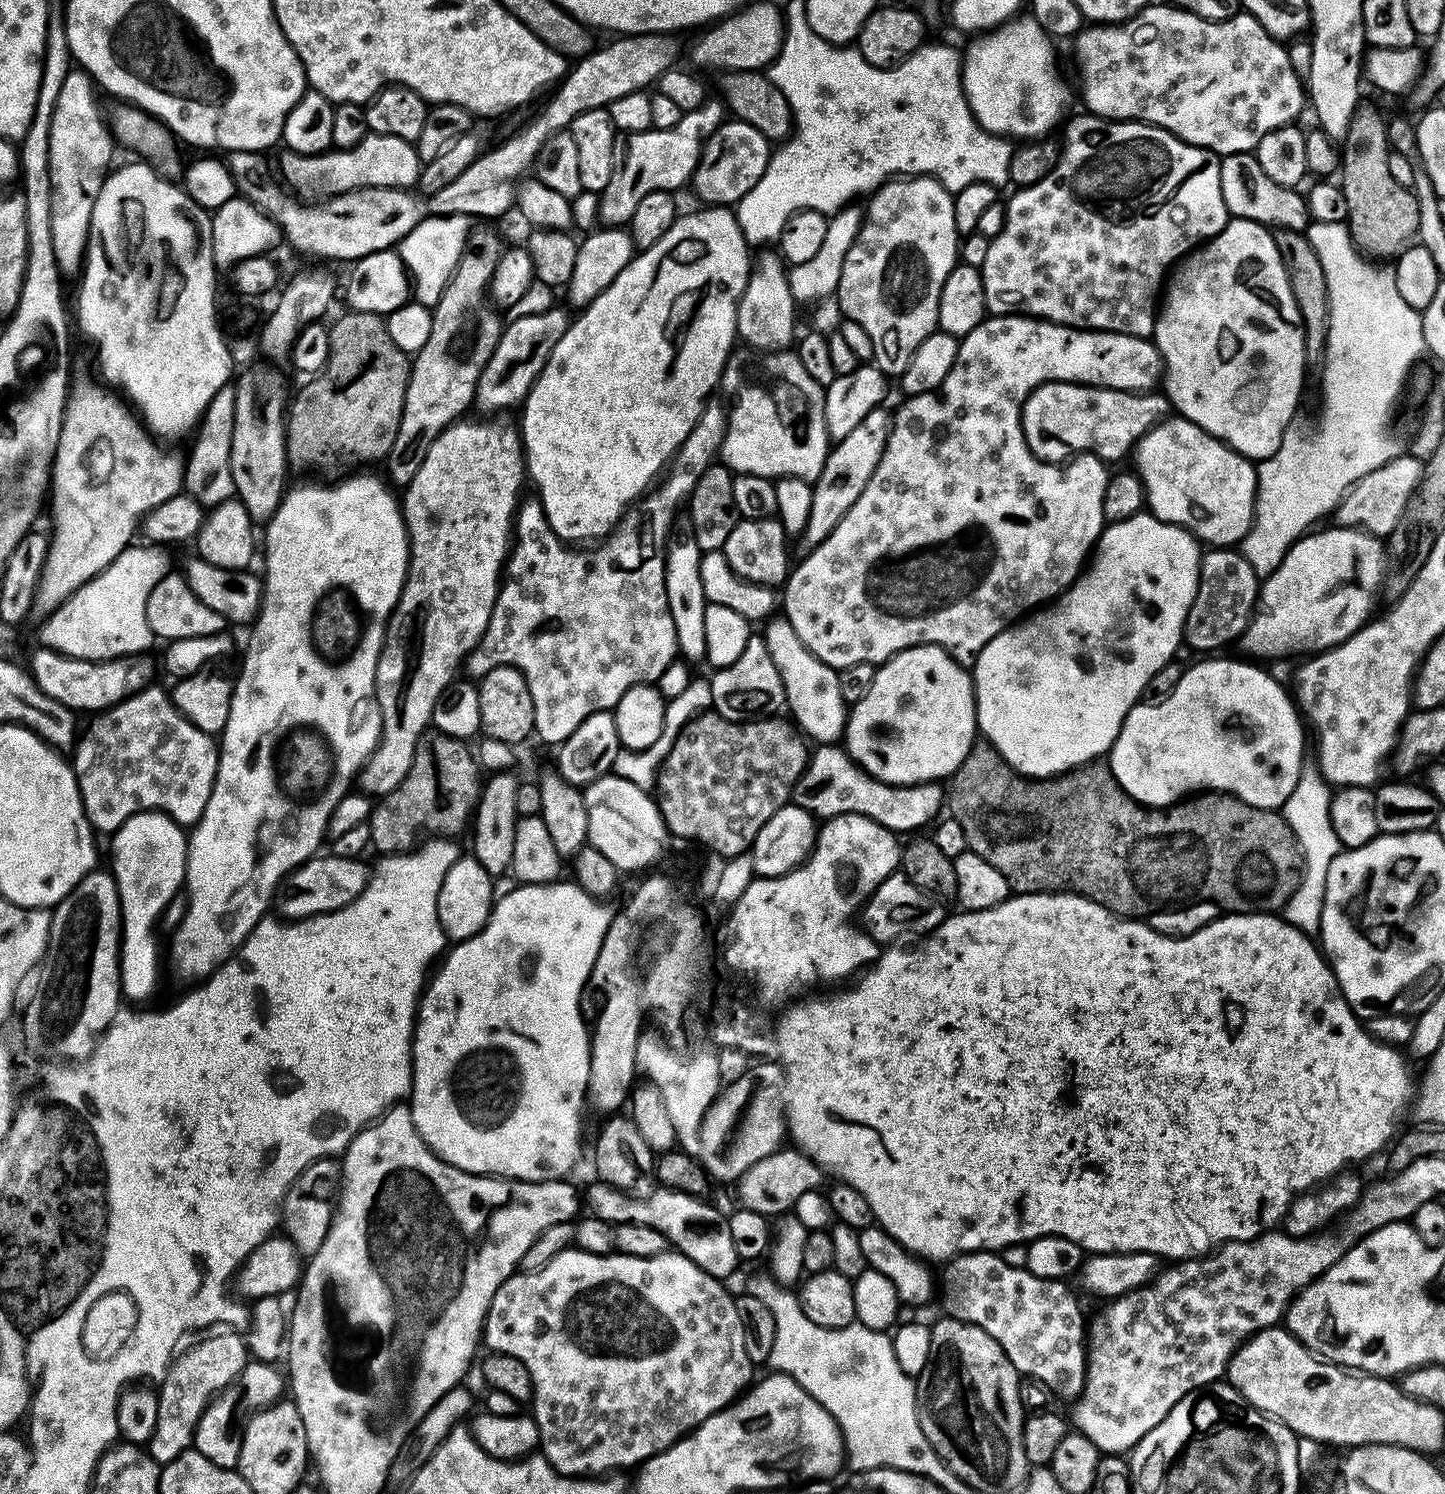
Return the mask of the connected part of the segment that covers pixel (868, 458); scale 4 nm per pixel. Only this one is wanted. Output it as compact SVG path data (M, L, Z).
M883 407L874 409L846 438L835 441L831 445L824 469L820 471L819 478L812 484L810 518L802 533L802 540L808 543L809 549L817 548L832 533L834 526L842 522L846 510L850 510L850 506L858 502L858 494L866 490L866 482L870 482L888 441L890 416L884 411Z

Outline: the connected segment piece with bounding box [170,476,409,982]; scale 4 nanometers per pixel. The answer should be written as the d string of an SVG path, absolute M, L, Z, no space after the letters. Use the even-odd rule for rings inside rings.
M348 476L337 482L333 488L324 484L308 484L305 488L285 491L284 501L278 506L272 519L267 521L264 532L264 602L260 605L260 615L254 621L256 633L248 644L248 653L244 656L244 665L240 668L240 677L235 677L230 702L230 718L218 740L220 765L216 771L214 790L202 818L191 829L188 836L188 861L184 867L184 884L188 888L188 909L184 912L184 921L180 929L172 936L170 956L180 956L184 960L184 972L188 972L188 982L207 978L220 963L225 963L224 952L228 948L237 951L232 944L240 947L236 940L244 943L252 932L248 924L261 923L264 911L268 908L268 899L281 887L289 872L299 864L304 864L321 851L320 843L326 840L328 819L334 814L334 808L342 798L353 791L364 763L372 757L376 745L380 743L382 714L376 701L376 667L380 661L380 651L384 649L384 638L388 631L388 621L404 592L404 579L408 577L408 530L402 515L398 496L391 492L383 479L376 476Z

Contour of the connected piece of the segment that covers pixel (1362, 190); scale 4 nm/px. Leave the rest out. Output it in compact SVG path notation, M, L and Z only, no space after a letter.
M1367 102L1357 107L1356 113L1348 127L1348 134L1342 141L1342 167L1338 172L1338 187L1344 192L1346 206L1348 207L1348 219L1346 221L1349 232L1352 233L1352 241L1357 249L1365 257L1380 258L1376 256L1389 256L1395 258L1404 251L1408 240L1420 231L1420 203L1416 200L1415 191L1412 188L1403 188L1394 182L1390 174L1390 158L1385 121L1380 121L1380 116Z

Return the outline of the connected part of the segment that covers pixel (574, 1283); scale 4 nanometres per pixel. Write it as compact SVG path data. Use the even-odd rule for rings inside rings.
M565 1250L556 1253L548 1263L542 1265L534 1272L517 1271L508 1277L506 1282L502 1282L502 1286L494 1294L494 1298L488 1307L488 1317L484 1319L484 1331L482 1333L483 1343L494 1352L502 1354L510 1354L514 1358L518 1358L518 1362L522 1362L522 1366L526 1366L526 1370L530 1370L530 1378L532 1379L532 1399L531 1407L536 1407L534 1411L534 1419L538 1430L540 1431L539 1451L545 1460L551 1464L554 1471L559 1472L561 1476L574 1476L577 1478L596 1478L601 1474L612 1474L615 1468L628 1468L639 1466L652 1456L657 1456L659 1452L665 1452L671 1444L676 1444L689 1432L694 1431L702 1422L706 1422L706 1418L710 1418L715 1412L721 1412L733 1403L749 1387L750 1381L753 1379L752 1372L754 1366L750 1362L750 1358L746 1354L746 1346L742 1342L742 1322L738 1322L738 1310L736 1309L736 1301L733 1293L728 1293L724 1289L725 1285L721 1281L716 1280L710 1274L706 1274L694 1262L690 1262L690 1258L681 1256L679 1252L670 1250L662 1256L625 1256L623 1254L600 1255L598 1253L590 1253L581 1250Z

